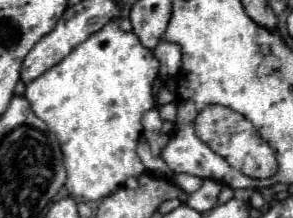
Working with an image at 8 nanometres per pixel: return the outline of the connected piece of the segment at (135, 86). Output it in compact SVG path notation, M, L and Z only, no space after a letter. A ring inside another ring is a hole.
M110 21L74 47L58 65L26 85L24 95L32 111L58 137L70 195L100 201L122 187L128 177L140 177L146 171L136 147L142 115L154 107L152 81L158 67L158 59L142 47L134 33L126 33L116 21Z

